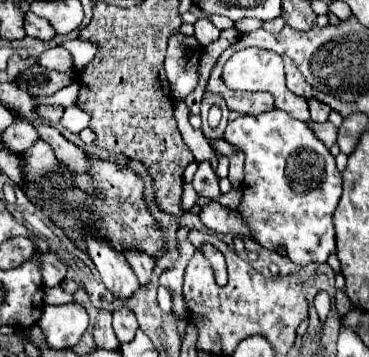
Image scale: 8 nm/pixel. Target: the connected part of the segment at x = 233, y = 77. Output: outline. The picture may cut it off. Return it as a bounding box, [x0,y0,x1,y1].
[221,48,309,122]

